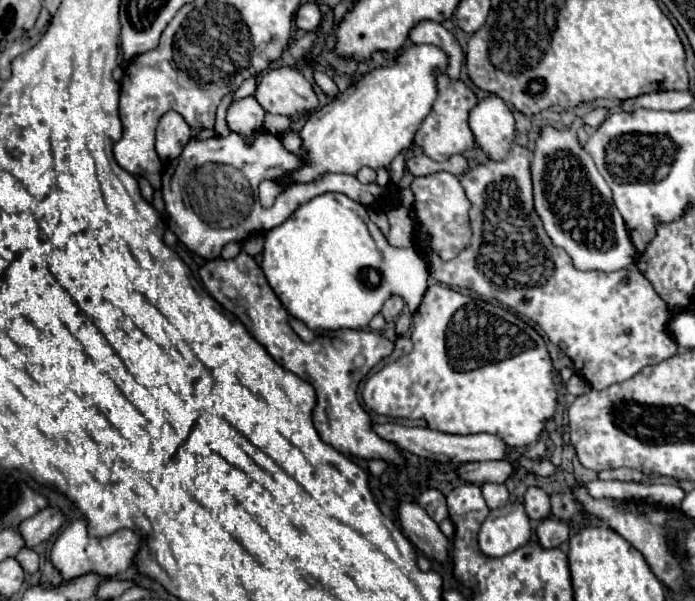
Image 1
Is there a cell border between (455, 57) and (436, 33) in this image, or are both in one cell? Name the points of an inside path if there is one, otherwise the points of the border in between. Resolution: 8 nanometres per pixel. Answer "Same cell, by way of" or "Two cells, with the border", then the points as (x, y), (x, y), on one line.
Same cell, by way of (446, 43)

